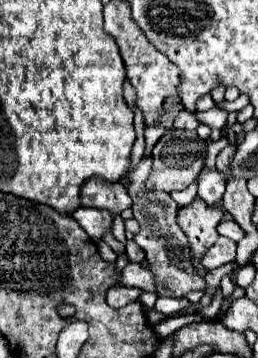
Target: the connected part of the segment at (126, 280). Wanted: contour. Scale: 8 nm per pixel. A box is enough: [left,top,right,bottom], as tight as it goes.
[120,262,156,292]

